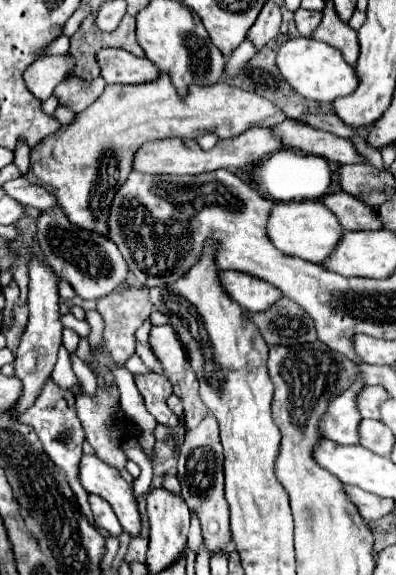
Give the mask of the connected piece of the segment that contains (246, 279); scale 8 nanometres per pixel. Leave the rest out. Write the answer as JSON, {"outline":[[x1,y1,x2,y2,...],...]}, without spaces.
{"outline":[[223,270,221,284,247,312,263,312,283,298,283,294,277,292,273,284,237,270]]}

